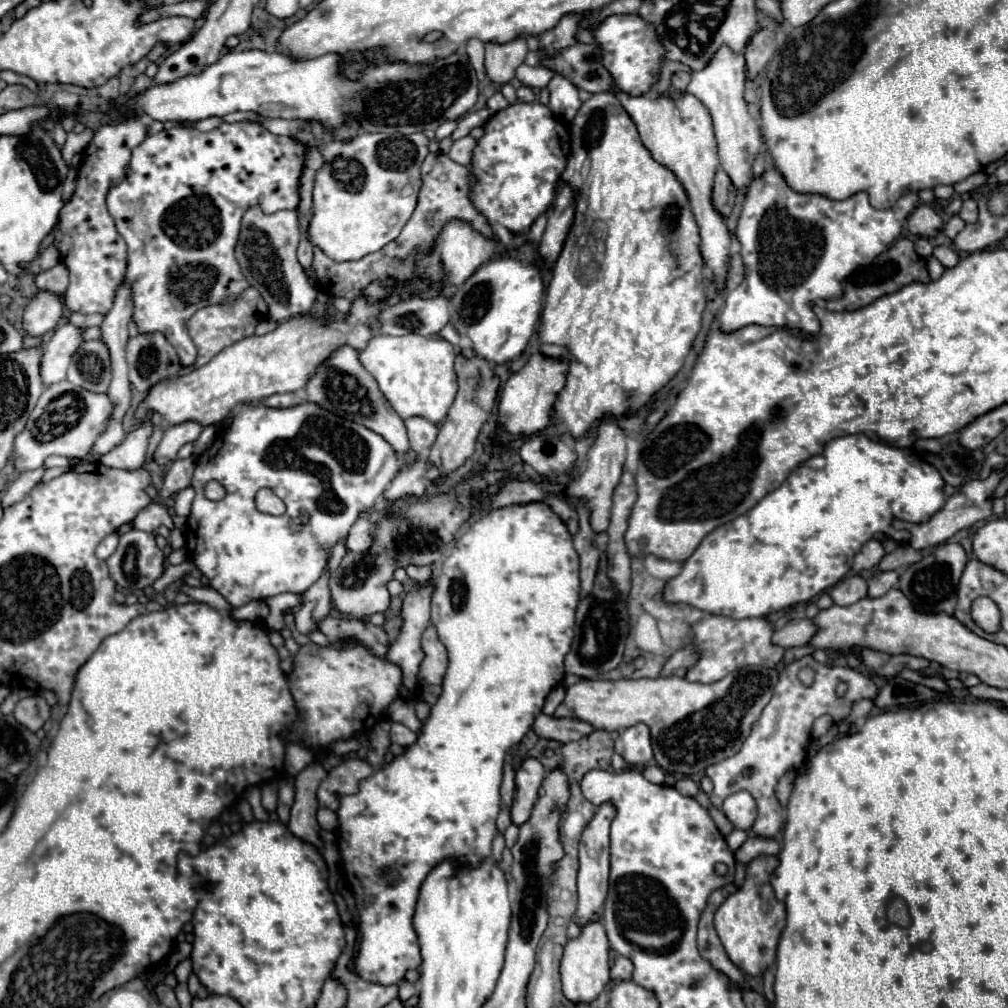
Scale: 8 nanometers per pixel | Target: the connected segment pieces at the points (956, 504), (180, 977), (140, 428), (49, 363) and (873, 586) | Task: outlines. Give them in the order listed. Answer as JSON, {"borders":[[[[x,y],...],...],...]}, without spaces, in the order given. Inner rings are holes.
{"borders":[[[[990,473],[990,477],[986,481],[970,481],[964,487],[960,487],[960,491],[956,491],[946,505],[942,507],[942,511],[938,511],[930,521],[922,523],[922,525],[910,525],[908,531],[912,533],[910,537],[910,545],[914,549],[930,549],[936,545],[942,545],[946,539],[950,539],[954,533],[958,533],[960,529],[966,529],[970,525],[974,525],[976,521],[988,519],[992,517],[992,501],[990,495],[994,491],[994,485],[998,485],[998,481],[1004,477],[1004,473]]],[[[190,959],[180,961],[180,963],[176,965],[176,969],[174,969],[174,975],[176,975],[176,981],[178,981],[178,983],[186,983],[188,977],[190,977],[190,973],[192,973],[192,961],[190,961]]],[[[140,421],[132,425],[130,433],[120,443],[120,447],[106,453],[100,461],[116,469],[140,469],[146,461],[146,449],[148,449],[152,431],[154,431],[154,425],[150,421]]],[[[64,323],[52,333],[52,339],[42,345],[40,373],[42,373],[42,381],[46,387],[66,379],[66,369],[68,369],[70,357],[84,343],[82,333],[84,333],[82,327]]],[[[894,571],[874,573],[868,581],[870,581],[868,597],[870,597],[870,599],[874,599],[874,597],[882,597],[882,595],[886,595],[890,589],[894,589],[894,587],[898,585],[898,573],[894,573]]]]}

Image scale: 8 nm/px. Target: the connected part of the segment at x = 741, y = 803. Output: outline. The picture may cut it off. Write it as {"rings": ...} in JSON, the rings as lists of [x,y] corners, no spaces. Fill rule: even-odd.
{"rings":[[[738,791],[738,793],[730,795],[724,801],[722,811],[726,813],[726,817],[730,817],[730,821],[736,829],[744,829],[744,831],[748,831],[754,825],[754,819],[758,815],[756,801],[746,791]]]}

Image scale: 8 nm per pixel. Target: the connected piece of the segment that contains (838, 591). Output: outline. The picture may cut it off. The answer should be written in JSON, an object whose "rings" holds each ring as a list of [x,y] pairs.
{"rings":[[[852,575],[842,579],[838,585],[830,589],[830,597],[834,599],[834,605],[852,605],[866,597],[866,581],[860,575]]]}

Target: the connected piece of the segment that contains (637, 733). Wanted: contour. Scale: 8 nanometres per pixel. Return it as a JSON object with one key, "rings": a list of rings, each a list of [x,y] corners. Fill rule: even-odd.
{"rings":[[[634,725],[622,731],[616,739],[616,751],[630,767],[646,767],[652,761],[650,729],[646,725]]]}

